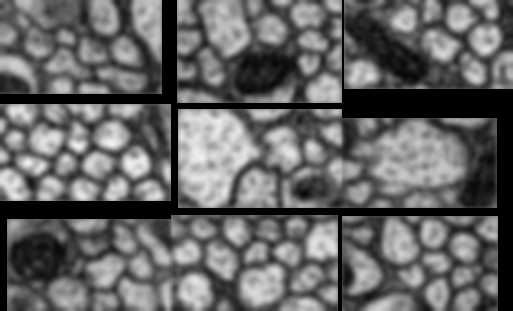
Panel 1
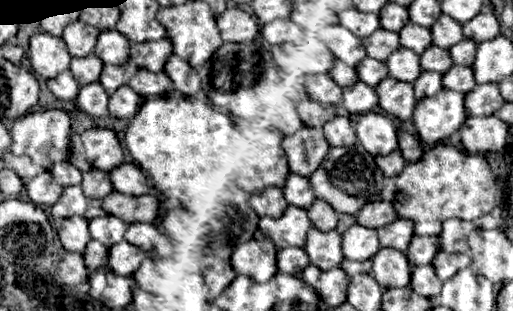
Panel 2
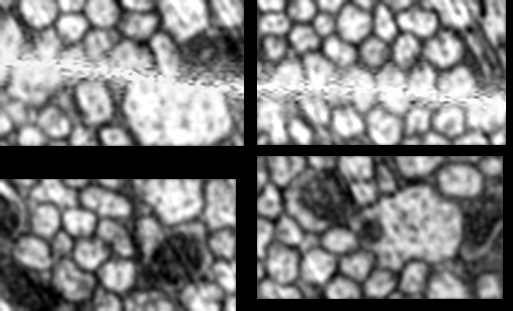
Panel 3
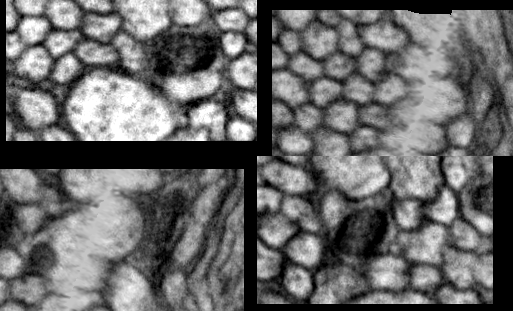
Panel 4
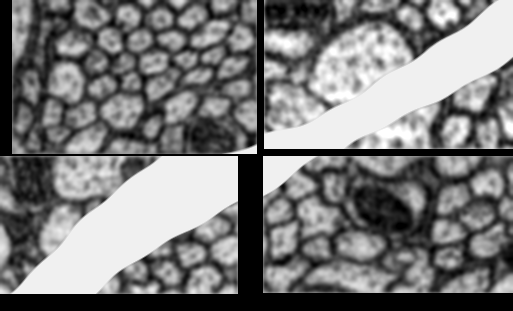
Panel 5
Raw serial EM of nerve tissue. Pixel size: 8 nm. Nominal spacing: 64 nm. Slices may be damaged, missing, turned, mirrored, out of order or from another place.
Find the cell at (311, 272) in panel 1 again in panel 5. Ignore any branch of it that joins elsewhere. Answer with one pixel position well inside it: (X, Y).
(85, 115)

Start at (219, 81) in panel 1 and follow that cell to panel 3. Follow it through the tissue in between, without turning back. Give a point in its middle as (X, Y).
(168, 58)

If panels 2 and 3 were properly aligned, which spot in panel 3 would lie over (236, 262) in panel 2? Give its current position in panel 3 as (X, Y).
(188, 299)

